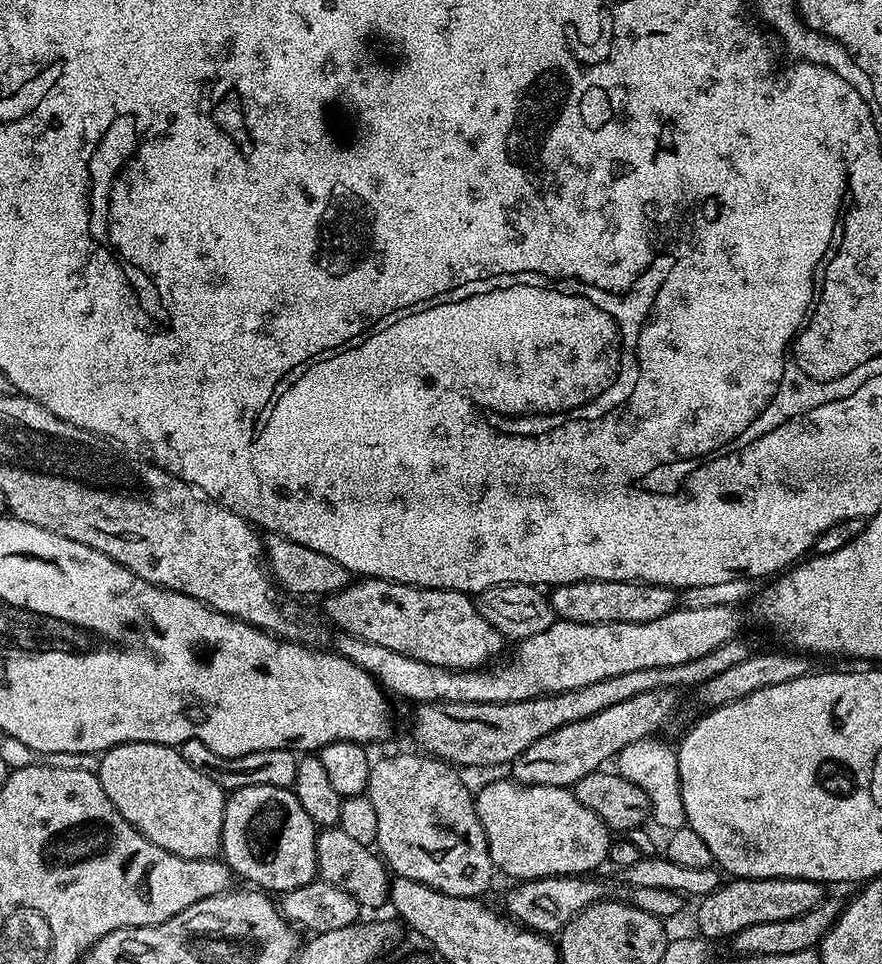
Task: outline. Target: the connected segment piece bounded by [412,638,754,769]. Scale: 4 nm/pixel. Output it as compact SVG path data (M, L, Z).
M737 638L710 650L710 654L702 654L702 658L697 660L682 662L678 666L616 674L614 678L590 682L590 686L582 686L574 692L554 692L505 704L416 704L416 713L412 716L412 736L421 753L461 769L492 768L495 764L508 766L518 758L518 754L522 754L522 750L526 750L526 746L534 746L538 738L562 726L590 718L610 706L618 706L626 702L626 698L634 698L634 694L657 692L659 688L699 689L700 685L710 682L710 678L722 674L722 670L730 670L730 666L746 662L746 658L753 654L751 642Z

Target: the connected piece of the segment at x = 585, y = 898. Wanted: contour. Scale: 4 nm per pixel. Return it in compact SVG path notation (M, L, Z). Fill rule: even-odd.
M587 875L578 876L543 876L540 880L526 880L517 883L517 888L508 892L507 915L517 924L523 924L534 932L541 934L559 933L561 927L568 923L582 909L605 899L606 892L598 881Z

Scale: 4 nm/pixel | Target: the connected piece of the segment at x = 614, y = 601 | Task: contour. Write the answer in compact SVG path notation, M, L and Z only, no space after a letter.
M579 580L555 585L551 589L550 599L552 609L561 620L579 624L641 624L670 614L677 607L678 592L661 584L641 584L635 580Z

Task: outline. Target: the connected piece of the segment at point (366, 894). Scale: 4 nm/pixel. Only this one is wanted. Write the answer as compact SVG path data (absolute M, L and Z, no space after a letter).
M339 826L335 828L320 828L317 831L316 870L319 879L325 880L330 886L338 886L338 890L346 890L346 894L350 894L360 903L361 909L380 908L383 904L385 907L389 903L390 869L388 865L369 845L362 842L354 842L354 838L350 838Z

